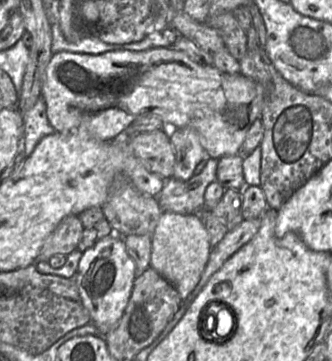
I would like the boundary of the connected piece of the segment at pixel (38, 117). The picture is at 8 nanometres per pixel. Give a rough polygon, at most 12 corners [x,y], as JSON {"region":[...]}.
{"region":[[41,96],[24,119],[24,153],[56,131]]}

